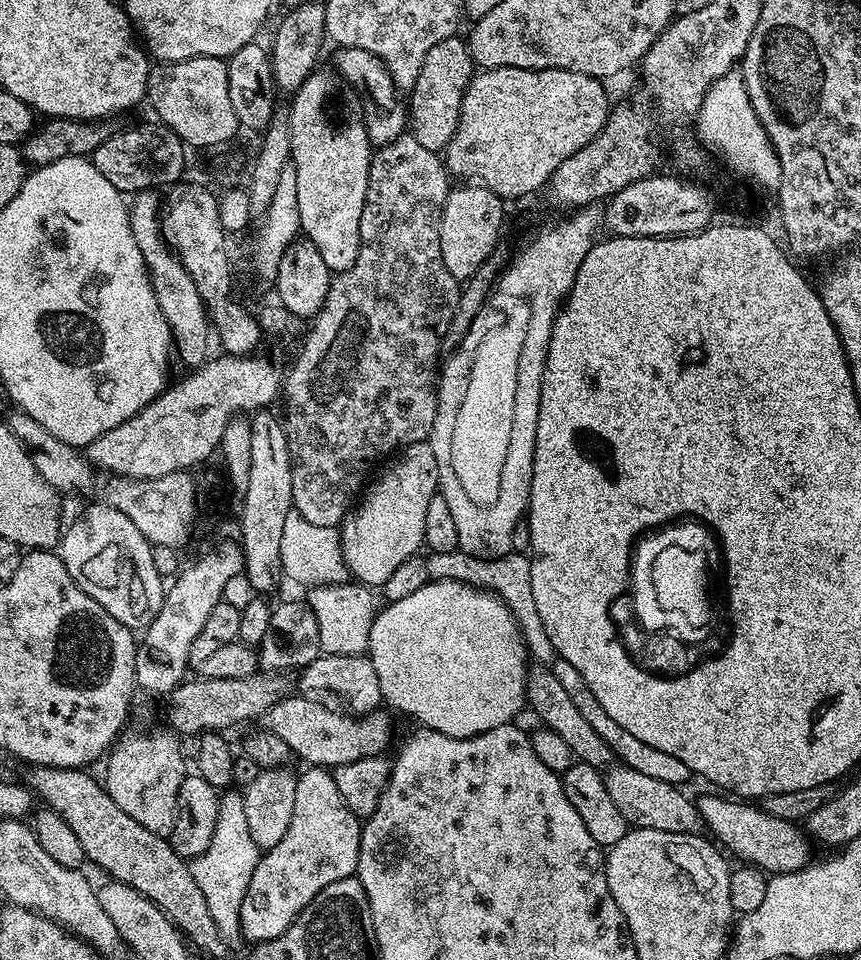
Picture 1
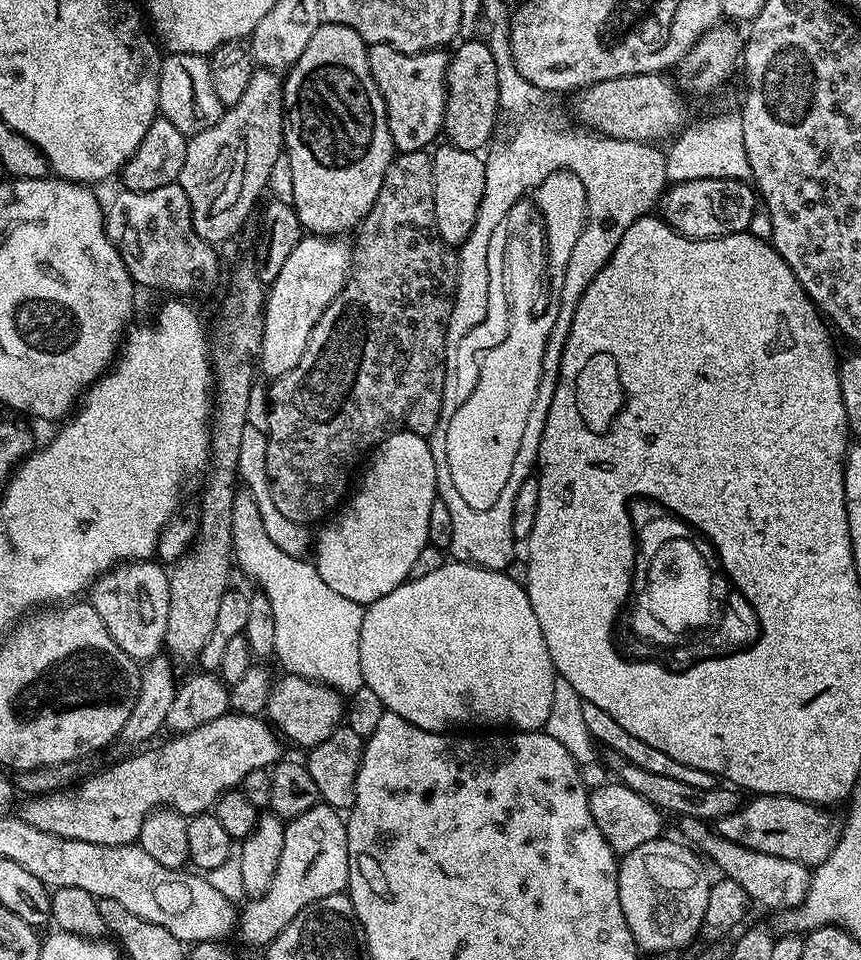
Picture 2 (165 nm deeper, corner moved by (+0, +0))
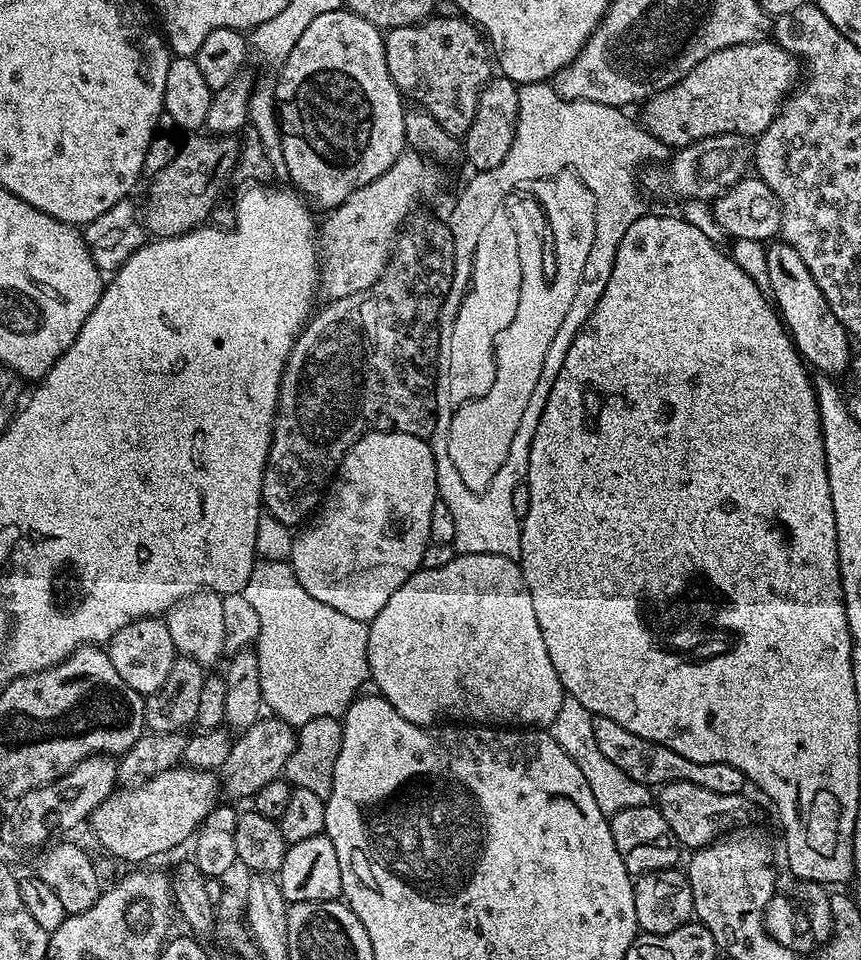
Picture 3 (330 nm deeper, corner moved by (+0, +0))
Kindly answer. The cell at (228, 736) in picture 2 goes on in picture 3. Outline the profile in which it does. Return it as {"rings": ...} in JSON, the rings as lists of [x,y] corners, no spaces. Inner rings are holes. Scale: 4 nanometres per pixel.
{"rings":[[[177,766],[171,768],[170,770],[162,770],[162,774],[157,776],[150,776],[147,780],[141,780],[135,786],[120,786],[117,787],[115,792],[111,792],[106,798],[106,802],[102,802],[102,806],[98,806],[92,811],[90,817],[90,825],[92,824],[92,832],[96,835],[96,840],[109,852],[112,856],[117,856],[120,860],[129,860],[132,863],[132,866],[140,866],[143,860],[148,860],[151,856],[160,856],[163,852],[168,852],[171,848],[176,848],[179,844],[187,845],[189,841],[195,837],[197,828],[200,827],[200,824],[206,818],[206,814],[210,814],[210,810],[214,807],[217,807],[218,799],[218,776],[216,772],[203,772],[197,768],[190,768],[187,766]]]}

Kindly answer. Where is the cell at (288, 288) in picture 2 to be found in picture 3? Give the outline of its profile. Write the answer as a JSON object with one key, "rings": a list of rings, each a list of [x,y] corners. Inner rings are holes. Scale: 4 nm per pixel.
{"rings":[[[405,150],[394,162],[394,166],[386,170],[386,174],[354,190],[354,194],[350,194],[346,202],[342,202],[325,215],[328,217],[322,220],[318,228],[318,292],[321,297],[325,296],[323,298],[325,301],[331,302],[343,296],[358,294],[362,290],[370,290],[370,286],[378,282],[394,251],[394,241],[405,227],[404,219],[411,214],[412,207],[419,200],[424,200],[439,190],[439,171],[441,172],[441,169],[435,163],[429,162],[419,152]]]}

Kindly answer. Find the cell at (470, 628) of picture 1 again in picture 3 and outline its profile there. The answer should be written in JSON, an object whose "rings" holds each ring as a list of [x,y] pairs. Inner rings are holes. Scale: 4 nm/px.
{"rings":[[[458,554],[446,566],[438,566],[438,570],[421,568],[419,572],[402,582],[398,590],[382,610],[368,624],[368,671],[371,683],[376,683],[375,691],[384,697],[406,722],[435,725],[437,722],[467,722],[472,726],[511,726],[516,730],[544,730],[554,722],[558,710],[562,710],[565,698],[564,687],[558,678],[558,670],[554,670],[554,662],[550,662],[550,654],[546,654],[546,642],[542,642],[542,630],[538,626],[538,617],[534,614],[534,602],[530,602],[530,590],[524,581],[519,563],[510,558],[502,558],[498,554]]]}

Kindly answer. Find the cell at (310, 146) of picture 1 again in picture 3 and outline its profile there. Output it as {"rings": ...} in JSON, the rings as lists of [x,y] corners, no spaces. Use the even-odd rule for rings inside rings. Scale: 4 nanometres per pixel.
{"rings":[[[333,10],[318,14],[318,18],[314,18],[306,30],[302,30],[302,38],[298,38],[294,50],[290,50],[279,68],[280,77],[274,87],[274,99],[287,179],[291,187],[307,197],[317,209],[331,210],[346,202],[354,190],[386,174],[386,170],[390,170],[390,166],[394,166],[394,162],[406,150],[406,104],[386,66],[384,36],[381,29],[350,11]]]}

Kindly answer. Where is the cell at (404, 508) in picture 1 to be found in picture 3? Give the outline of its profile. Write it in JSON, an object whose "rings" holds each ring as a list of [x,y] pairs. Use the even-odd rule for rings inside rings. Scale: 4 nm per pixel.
{"rings":[[[368,432],[365,434],[361,440],[354,442],[354,446],[350,446],[350,450],[340,459],[340,467],[337,468],[336,475],[332,477],[330,487],[327,489],[318,511],[311,517],[312,525],[309,528],[301,527],[299,529],[301,532],[295,533],[290,563],[298,582],[302,582],[302,590],[306,590],[306,594],[318,598],[318,602],[326,602],[326,606],[334,606],[334,610],[346,614],[346,618],[371,622],[378,614],[378,610],[382,610],[382,606],[386,606],[386,602],[390,602],[394,590],[398,590],[398,586],[402,586],[402,582],[406,582],[412,575],[420,571],[422,550],[426,550],[426,546],[430,543],[430,510],[434,510],[436,499],[438,499],[436,459],[428,440],[418,438],[414,434],[398,434],[397,432]]]}

